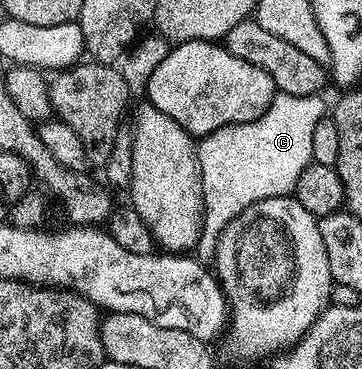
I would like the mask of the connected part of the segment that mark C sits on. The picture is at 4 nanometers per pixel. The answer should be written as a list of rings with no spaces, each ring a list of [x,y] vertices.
[[[278,92],[259,120],[247,124],[229,124],[197,141],[204,209],[202,236],[196,245],[199,257],[210,258],[215,255],[218,237],[241,212],[248,211],[252,205],[259,204],[262,200],[273,196],[289,196],[293,193],[300,174],[312,162],[312,138],[316,134],[316,126],[328,112],[328,104],[325,104],[322,99],[321,95],[293,96]]]

